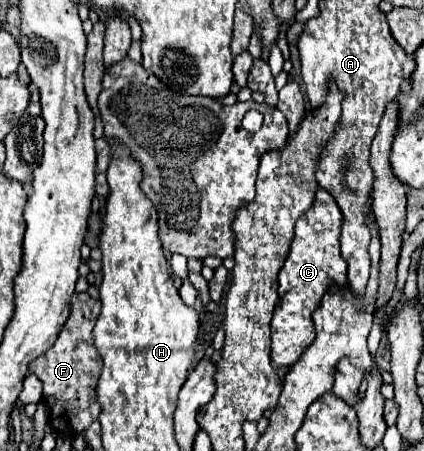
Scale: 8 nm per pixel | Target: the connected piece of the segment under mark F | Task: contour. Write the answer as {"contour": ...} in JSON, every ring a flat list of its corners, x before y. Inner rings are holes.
{"contour":[[75,293,71,299,71,313,65,321,53,349,45,351,37,361,29,365,29,371,43,381,43,397,49,405,49,421,55,431,69,435,81,435,93,419,99,417,97,403,97,379,101,373,101,355,93,347,93,327,101,311,101,301,87,293]]}

